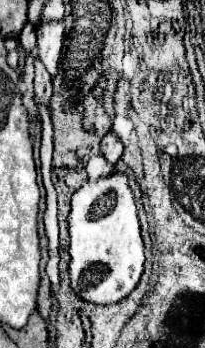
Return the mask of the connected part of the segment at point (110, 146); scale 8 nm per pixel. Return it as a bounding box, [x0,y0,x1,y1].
[101,133,123,165]

